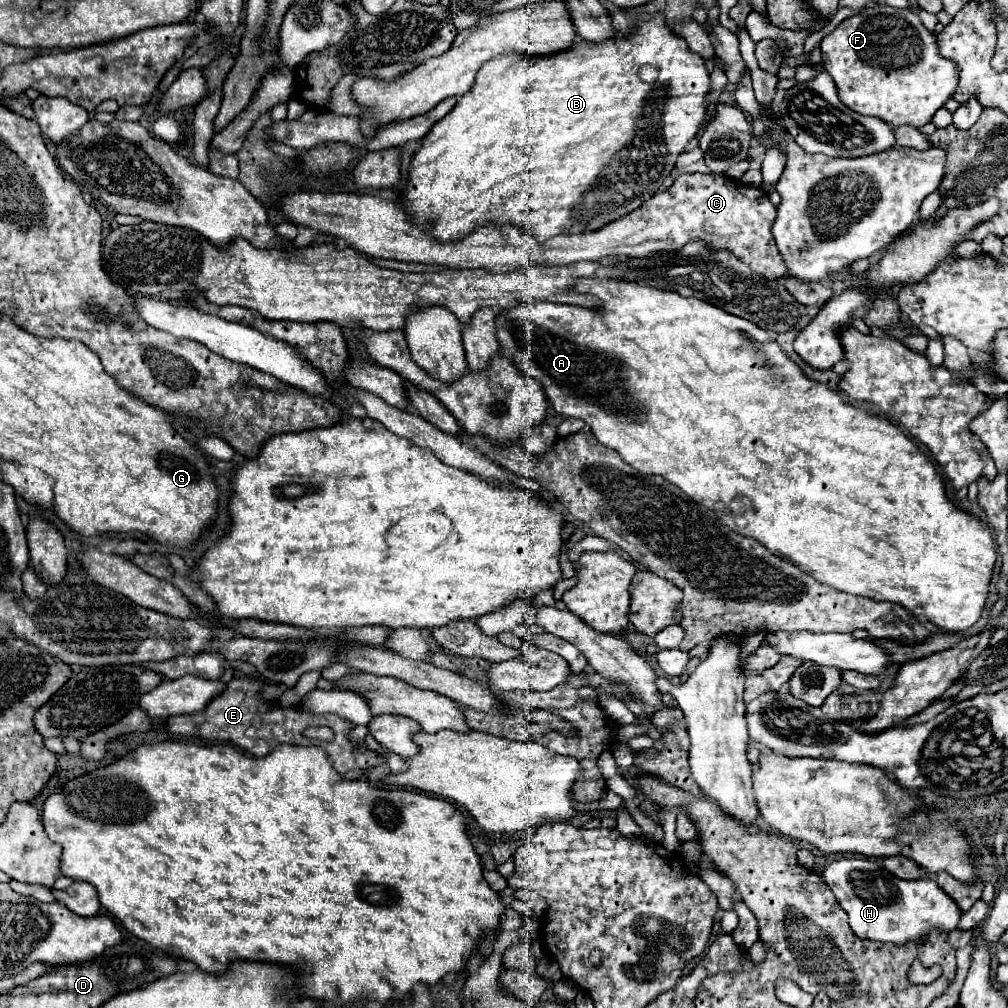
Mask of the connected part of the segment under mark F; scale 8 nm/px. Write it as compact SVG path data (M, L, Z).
M889 5L865 7L859 15L841 21L829 35L821 41L823 67L833 77L837 85L839 99L853 111L863 115L881 117L885 123L899 127L923 127L933 119L937 109L943 107L947 99L953 97L959 81L959 71L955 63L941 59L935 33L927 31L919 15L911 9L897 9Z

